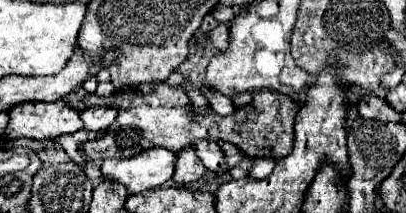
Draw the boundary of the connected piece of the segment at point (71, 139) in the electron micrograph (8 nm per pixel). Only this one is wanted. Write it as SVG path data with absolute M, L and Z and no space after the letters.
M81 129L80 131L76 131L76 133L60 135L60 137L54 139L54 141L58 141L58 143L62 145L62 149L68 153L68 157L70 157L74 163L78 163L78 167L84 167L86 159L84 159L84 153L82 153L82 145L84 145L86 141L100 139L105 133L106 130L92 133L86 129Z

